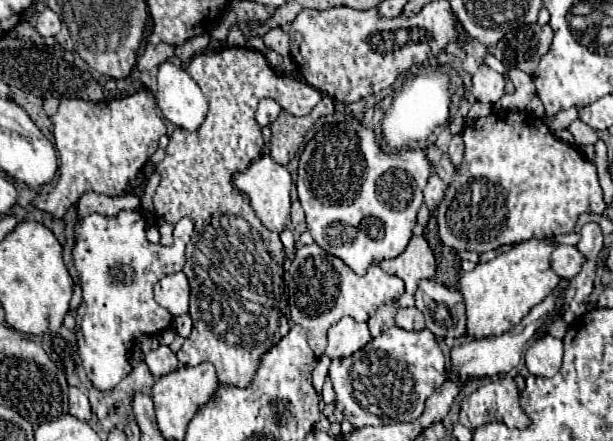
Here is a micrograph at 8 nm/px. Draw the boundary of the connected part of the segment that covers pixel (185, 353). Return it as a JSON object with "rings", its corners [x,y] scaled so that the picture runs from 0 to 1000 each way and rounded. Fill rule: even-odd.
{"rings":[[[367,109],[351,122],[325,122],[302,154],[308,172],[325,190],[331,213],[341,222],[341,254],[331,286],[318,299],[289,290],[279,304],[276,331],[269,336],[269,358],[253,376],[253,390],[263,399],[256,435],[250,444],[253,481],[259,508],[279,503],[289,508],[299,490],[318,499],[318,526],[305,558],[305,594],[299,617],[312,644],[312,698],[315,753],[289,798],[289,812],[299,830],[321,830],[328,821],[344,821],[354,834],[361,871],[403,880],[423,834],[429,798],[439,798],[462,762],[471,753],[471,730],[455,698],[462,667],[462,553],[455,531],[436,522],[426,499],[416,490],[406,454],[380,422],[380,395],[400,385],[413,358],[429,340],[426,290],[416,272],[419,231],[426,222],[449,222],[462,249],[485,263],[501,263],[524,227],[524,209],[498,186],[488,186],[471,172],[452,168],[432,127],[406,109]],[[393,707],[403,707],[403,721],[393,721]]]}

